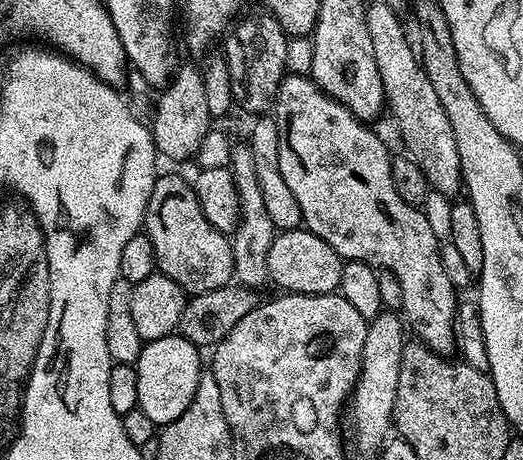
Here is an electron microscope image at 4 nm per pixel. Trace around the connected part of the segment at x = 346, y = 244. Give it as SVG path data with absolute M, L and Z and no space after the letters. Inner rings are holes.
M284 76L275 96L273 135L279 140L281 175L301 206L303 225L313 235L325 239L344 261L364 261L366 265L392 272L400 281L401 313L410 332L412 329L415 332L412 334L435 353L454 354L457 349L454 335L457 290L441 267L441 241L433 235L426 212L405 203L405 199L397 195L397 187L393 187L392 154L387 153L382 139L371 130L370 124L358 121L344 105L320 91L310 76L291 76Z

